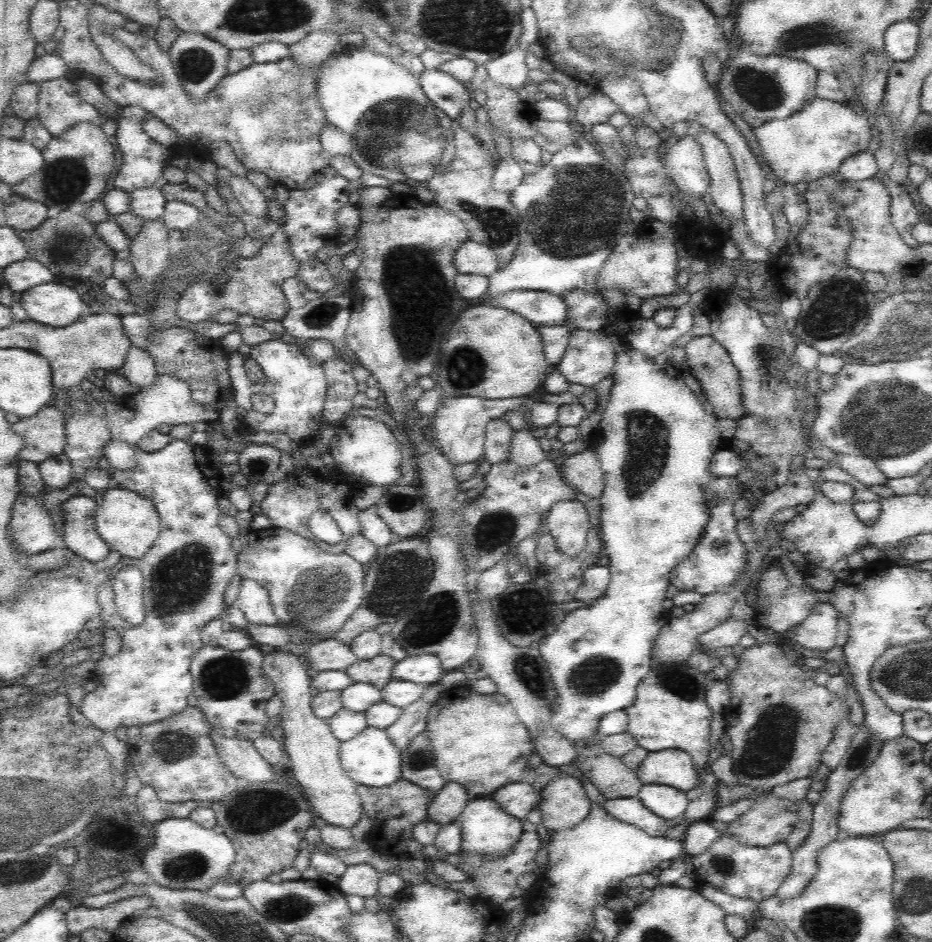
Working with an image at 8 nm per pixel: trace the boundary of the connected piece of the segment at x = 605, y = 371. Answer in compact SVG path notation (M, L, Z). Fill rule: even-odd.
M576 329L571 332L568 346L558 362L558 370L571 382L582 384L586 388L595 388L603 379L610 376L612 366L616 362L617 354L612 347L612 341L606 330L592 332L590 330Z

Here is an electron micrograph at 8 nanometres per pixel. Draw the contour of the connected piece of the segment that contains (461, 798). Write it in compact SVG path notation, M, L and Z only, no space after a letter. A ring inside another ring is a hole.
M454 781L446 783L428 805L428 819L441 825L454 823L455 818L464 810L470 799L468 791L462 784Z

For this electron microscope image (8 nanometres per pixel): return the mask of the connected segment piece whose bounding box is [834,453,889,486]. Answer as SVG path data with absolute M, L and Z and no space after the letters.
M837 453L834 462L848 475L866 486L886 485L889 479L878 469L876 462L867 456Z

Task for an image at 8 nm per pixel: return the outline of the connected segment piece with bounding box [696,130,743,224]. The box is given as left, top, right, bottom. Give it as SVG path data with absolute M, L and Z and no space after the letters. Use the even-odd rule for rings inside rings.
M710 131L696 136L702 147L704 162L710 175L709 193L714 206L722 211L729 224L743 218L743 194L733 158L727 144Z

